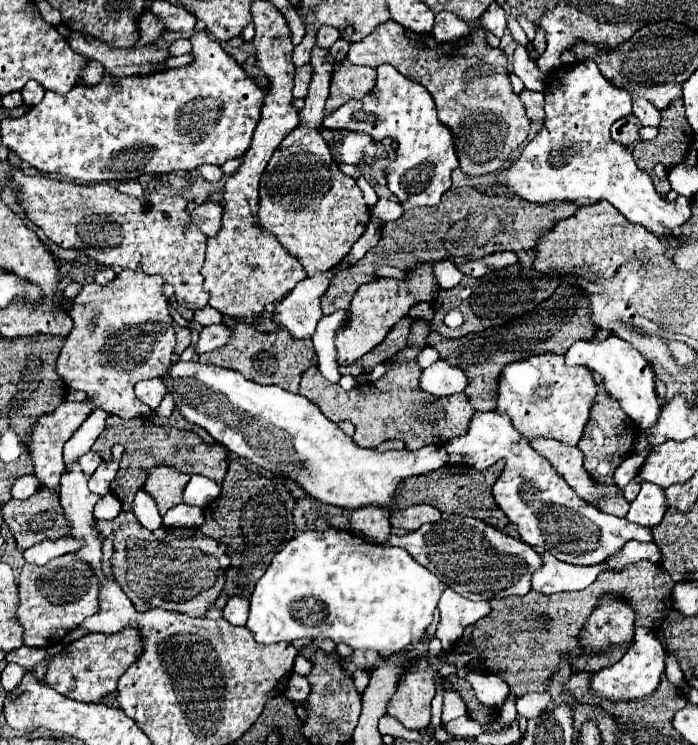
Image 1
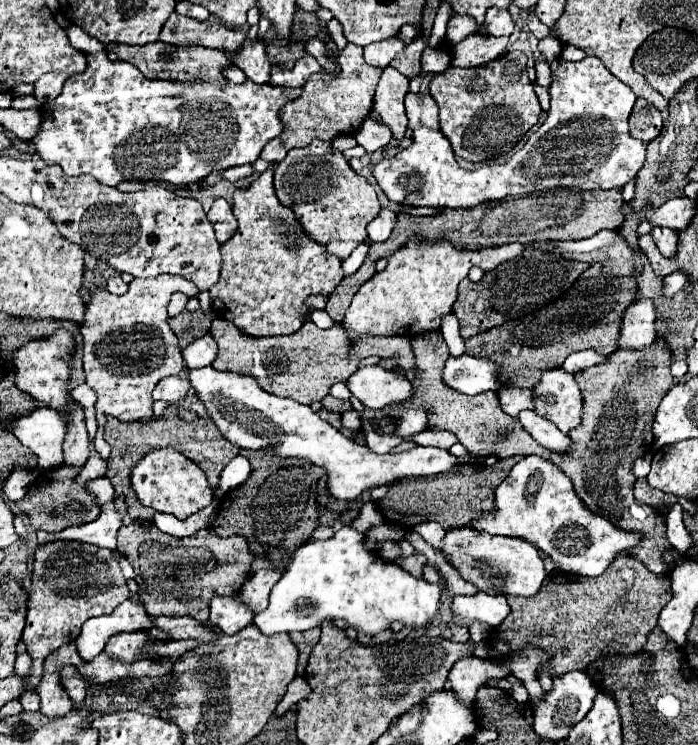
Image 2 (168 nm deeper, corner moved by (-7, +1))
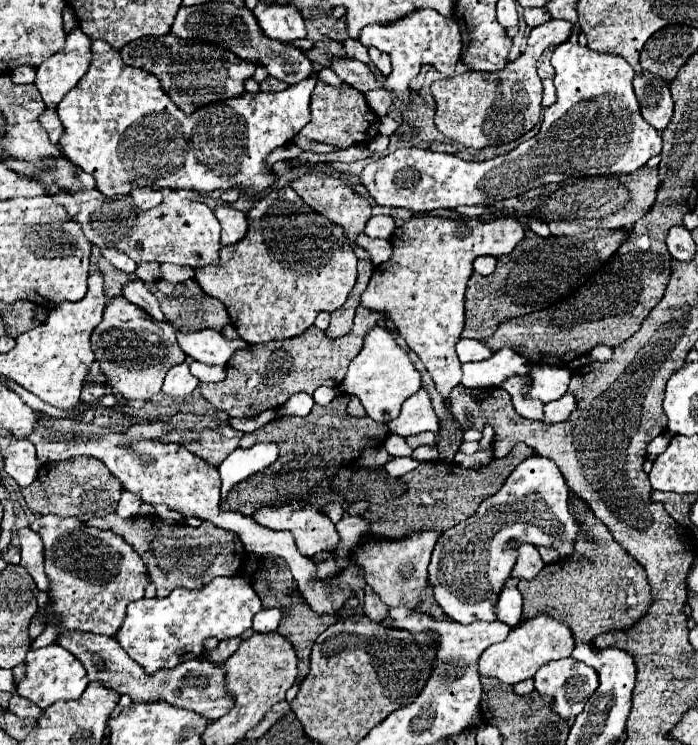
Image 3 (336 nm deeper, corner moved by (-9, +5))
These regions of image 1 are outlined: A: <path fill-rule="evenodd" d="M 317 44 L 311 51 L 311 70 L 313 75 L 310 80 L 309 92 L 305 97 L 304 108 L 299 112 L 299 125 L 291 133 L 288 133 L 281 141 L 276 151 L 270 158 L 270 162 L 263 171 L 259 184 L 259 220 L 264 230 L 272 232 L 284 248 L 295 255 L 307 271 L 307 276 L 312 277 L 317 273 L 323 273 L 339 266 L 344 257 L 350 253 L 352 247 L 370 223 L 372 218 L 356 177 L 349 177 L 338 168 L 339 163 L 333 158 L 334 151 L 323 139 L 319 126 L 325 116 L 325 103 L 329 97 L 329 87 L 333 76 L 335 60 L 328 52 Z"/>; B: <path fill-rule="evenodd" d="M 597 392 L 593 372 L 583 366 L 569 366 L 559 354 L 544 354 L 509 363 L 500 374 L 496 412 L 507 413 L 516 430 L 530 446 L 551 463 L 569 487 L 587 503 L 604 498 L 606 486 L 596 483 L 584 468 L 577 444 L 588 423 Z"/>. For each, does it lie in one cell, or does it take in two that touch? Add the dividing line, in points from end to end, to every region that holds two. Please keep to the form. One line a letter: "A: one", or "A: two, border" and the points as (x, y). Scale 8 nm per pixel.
A: one
B: two, border (529, 441), (534, 436), (547, 436), (576, 446)

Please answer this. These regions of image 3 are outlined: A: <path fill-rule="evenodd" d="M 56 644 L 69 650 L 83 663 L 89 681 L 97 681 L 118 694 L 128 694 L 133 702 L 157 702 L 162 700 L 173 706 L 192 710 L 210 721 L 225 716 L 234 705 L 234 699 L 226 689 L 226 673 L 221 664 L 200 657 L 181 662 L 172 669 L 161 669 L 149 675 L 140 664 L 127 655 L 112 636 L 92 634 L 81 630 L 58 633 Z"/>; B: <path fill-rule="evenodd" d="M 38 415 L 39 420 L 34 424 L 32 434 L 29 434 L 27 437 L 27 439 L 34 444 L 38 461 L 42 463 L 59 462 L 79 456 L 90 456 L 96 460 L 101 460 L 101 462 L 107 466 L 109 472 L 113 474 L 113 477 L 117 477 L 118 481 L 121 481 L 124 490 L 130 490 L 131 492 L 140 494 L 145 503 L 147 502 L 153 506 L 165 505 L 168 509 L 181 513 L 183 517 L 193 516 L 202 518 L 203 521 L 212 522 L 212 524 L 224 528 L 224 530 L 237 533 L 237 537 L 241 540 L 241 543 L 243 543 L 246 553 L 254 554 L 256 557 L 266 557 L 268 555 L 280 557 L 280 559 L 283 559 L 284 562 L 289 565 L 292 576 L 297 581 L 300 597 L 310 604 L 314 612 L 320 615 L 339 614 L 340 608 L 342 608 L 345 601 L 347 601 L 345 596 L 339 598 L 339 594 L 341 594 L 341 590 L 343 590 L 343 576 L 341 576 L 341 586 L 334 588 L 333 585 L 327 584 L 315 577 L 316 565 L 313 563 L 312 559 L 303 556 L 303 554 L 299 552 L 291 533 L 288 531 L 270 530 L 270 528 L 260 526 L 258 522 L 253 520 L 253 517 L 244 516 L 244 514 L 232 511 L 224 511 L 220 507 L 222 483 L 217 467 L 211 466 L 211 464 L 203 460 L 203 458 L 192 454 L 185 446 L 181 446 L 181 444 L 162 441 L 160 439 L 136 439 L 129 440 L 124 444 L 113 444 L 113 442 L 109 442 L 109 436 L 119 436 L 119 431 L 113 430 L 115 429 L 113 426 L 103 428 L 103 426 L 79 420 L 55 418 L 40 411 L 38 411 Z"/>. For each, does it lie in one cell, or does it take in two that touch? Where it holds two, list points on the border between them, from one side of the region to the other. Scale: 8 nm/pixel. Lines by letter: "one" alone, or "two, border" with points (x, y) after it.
A: one
B: one

